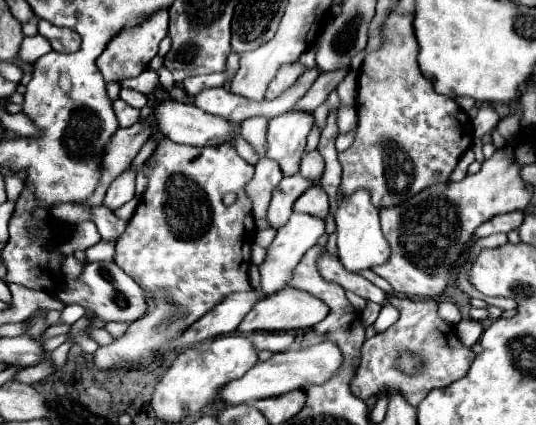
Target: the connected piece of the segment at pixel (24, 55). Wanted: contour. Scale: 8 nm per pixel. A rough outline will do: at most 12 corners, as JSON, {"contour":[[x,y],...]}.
{"contour":[[41,35],[25,37],[17,59],[35,63],[51,51]]}

